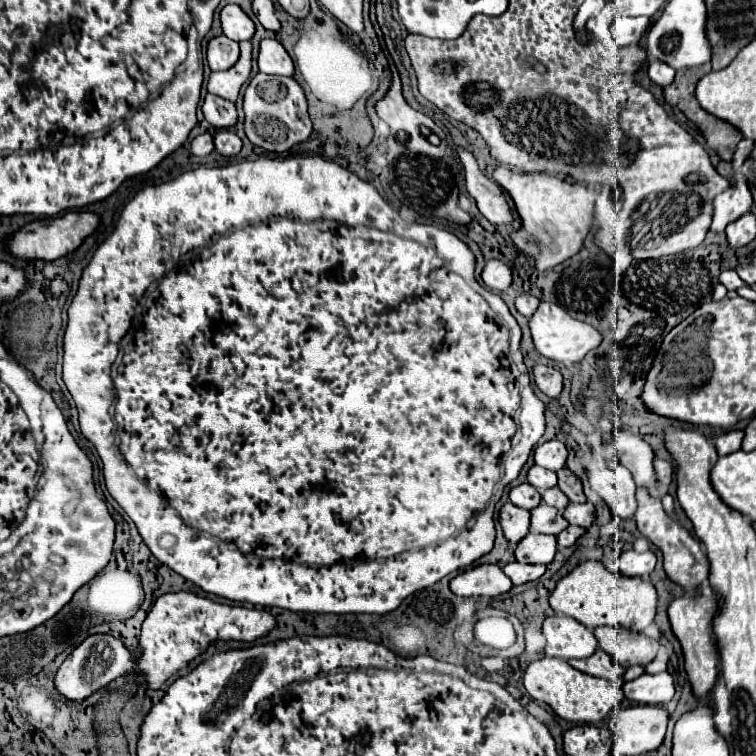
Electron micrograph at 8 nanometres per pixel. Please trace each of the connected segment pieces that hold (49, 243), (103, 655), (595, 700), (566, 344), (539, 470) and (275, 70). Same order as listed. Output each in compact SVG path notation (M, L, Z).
M66 212L58 218L40 218L18 230L8 240L8 248L12 250L14 256L26 260L34 260L34 258L56 260L60 256L66 256L68 252L74 252L100 226L100 222L102 222L100 214L94 212Z
M92 634L64 660L56 674L56 688L70 700L84 700L94 690L112 682L116 672L124 672L124 668L128 668L128 650L122 640L110 634Z
M548 656L532 662L526 668L524 688L534 700L546 702L560 718L570 722L582 722L582 724L584 722L594 724L604 720L624 698L620 684L610 682L606 678L584 674L560 658L548 658Z
M540 302L538 310L530 318L530 332L532 332L532 338L534 338L536 350L544 358L554 360L554 362L564 364L564 366L574 366L574 364L582 362L582 358L590 350L594 350L602 344L602 334L594 326L570 318L568 312L562 306L552 304L552 302Z
M534 464L534 466L528 470L528 482L530 482L538 492L544 492L546 488L554 488L554 486L558 484L558 476L556 476L556 472L546 470L546 468Z
M266 38L260 42L258 66L260 66L260 72L264 74L278 74L278 76L294 74L294 62L290 54L284 50L284 46L278 40L272 40L272 38Z

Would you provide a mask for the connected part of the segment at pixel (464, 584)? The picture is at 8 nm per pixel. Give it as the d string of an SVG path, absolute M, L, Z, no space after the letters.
M480 564L474 568L466 568L458 576L450 580L450 590L456 596L480 598L480 596L498 596L512 588L508 576L496 564Z

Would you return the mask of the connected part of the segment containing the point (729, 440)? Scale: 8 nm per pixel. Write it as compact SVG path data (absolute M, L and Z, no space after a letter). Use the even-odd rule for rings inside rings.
M726 430L724 434L720 434L720 436L716 438L716 450L718 450L718 454L724 456L724 454L728 454L728 452L740 450L742 438L744 438L744 432L742 432L742 430Z

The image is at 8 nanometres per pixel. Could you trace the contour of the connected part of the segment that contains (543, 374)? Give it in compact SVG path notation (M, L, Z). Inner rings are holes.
M536 364L534 366L534 382L536 386L550 398L558 398L560 392L562 392L562 374L552 368L552 366L542 366L542 364Z

